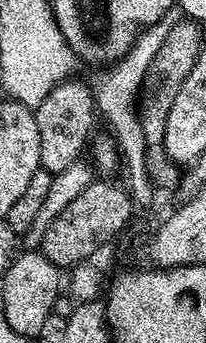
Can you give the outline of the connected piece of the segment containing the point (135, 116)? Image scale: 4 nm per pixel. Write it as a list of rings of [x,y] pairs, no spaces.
[[[164,21],[161,23],[154,23],[152,27],[146,28],[140,34],[139,38],[136,39],[133,46],[129,49],[129,53],[124,57],[124,59],[119,60],[118,63],[114,64],[110,68],[111,71],[108,73],[104,79],[99,79],[96,83],[92,82],[90,84],[90,89],[92,95],[95,97],[95,105],[100,116],[103,115],[107,118],[107,123],[111,126],[110,134],[113,136],[116,148],[121,156],[122,162],[127,163],[127,179],[125,178],[125,186],[134,202],[139,203],[143,207],[147,207],[151,203],[151,198],[157,194],[157,188],[151,181],[151,174],[147,168],[147,142],[145,141],[144,130],[141,129],[141,121],[139,120],[140,112],[137,110],[137,103],[135,107],[135,97],[139,91],[139,86],[143,83],[143,78],[148,78],[153,61],[157,57],[157,49],[161,49],[161,45],[165,45],[165,39],[169,37],[169,29],[171,28],[171,23]]]

